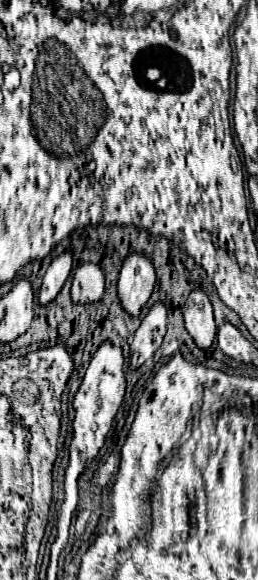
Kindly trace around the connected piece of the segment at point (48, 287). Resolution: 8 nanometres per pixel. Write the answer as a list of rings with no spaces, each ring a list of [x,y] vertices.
[[[65,251],[63,255],[55,257],[43,277],[43,285],[39,291],[39,303],[47,305],[55,299],[55,295],[61,291],[65,279],[71,273],[71,251]]]

